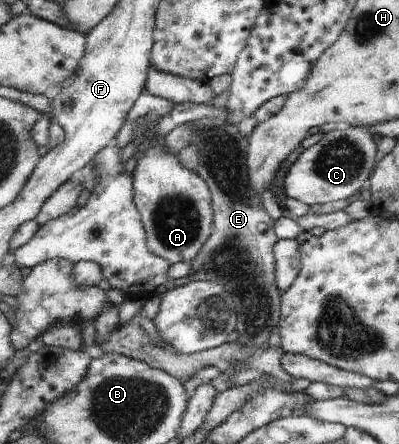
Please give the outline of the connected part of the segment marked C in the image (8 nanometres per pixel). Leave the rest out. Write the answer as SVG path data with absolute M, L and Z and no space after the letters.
M340 122L334 131L326 133L322 142L305 149L291 165L284 181L286 195L308 206L348 199L360 191L369 190L372 171L377 168L376 157L378 157L378 145L368 126Z

